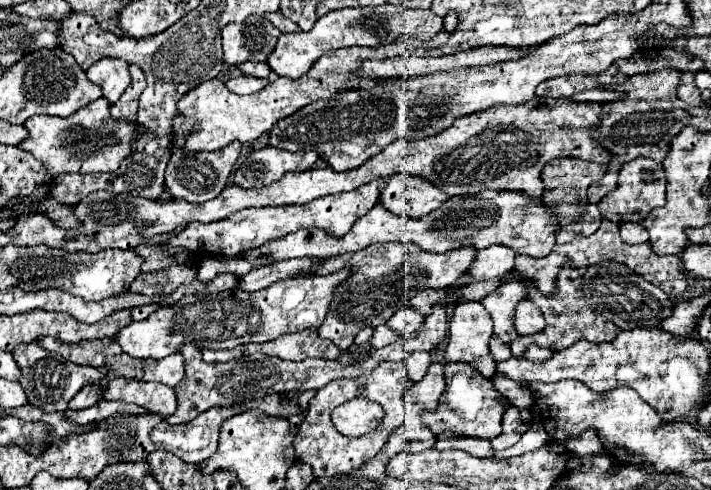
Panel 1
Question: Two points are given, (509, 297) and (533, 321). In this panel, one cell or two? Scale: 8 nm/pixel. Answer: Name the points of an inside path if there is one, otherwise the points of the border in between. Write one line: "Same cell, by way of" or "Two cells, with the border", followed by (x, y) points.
Two cells, with the border (519, 335), (518, 331), (516, 330), (516, 327), (514, 326), (515, 311), (517, 305), (522, 300), (525, 299)

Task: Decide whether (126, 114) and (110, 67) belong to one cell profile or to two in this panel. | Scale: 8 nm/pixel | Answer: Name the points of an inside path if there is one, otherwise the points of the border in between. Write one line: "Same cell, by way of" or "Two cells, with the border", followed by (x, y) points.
Two cells, with the border (111, 105), (118, 102), (120, 96), (122, 96), (122, 94), (126, 91), (126, 88), (130, 85), (131, 76), (129, 73), (129, 65)

